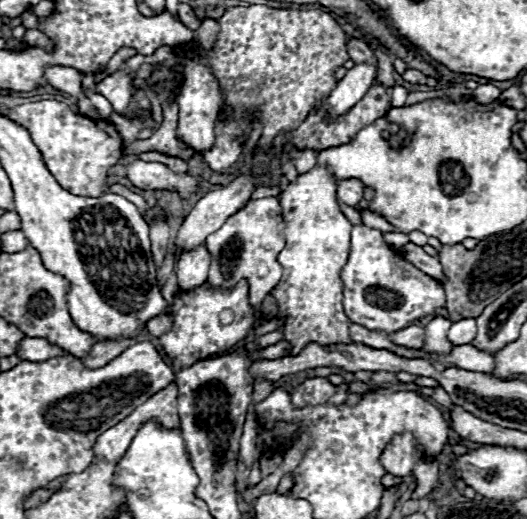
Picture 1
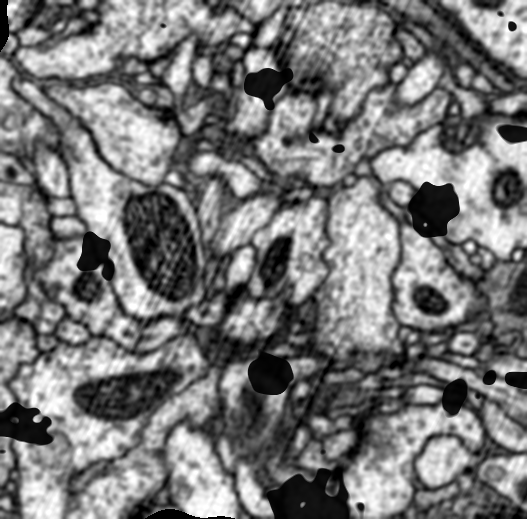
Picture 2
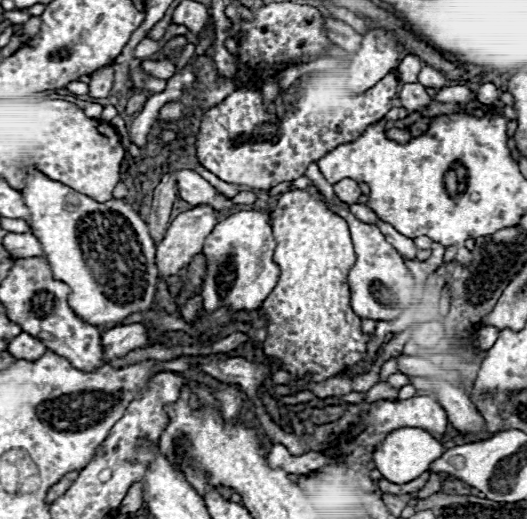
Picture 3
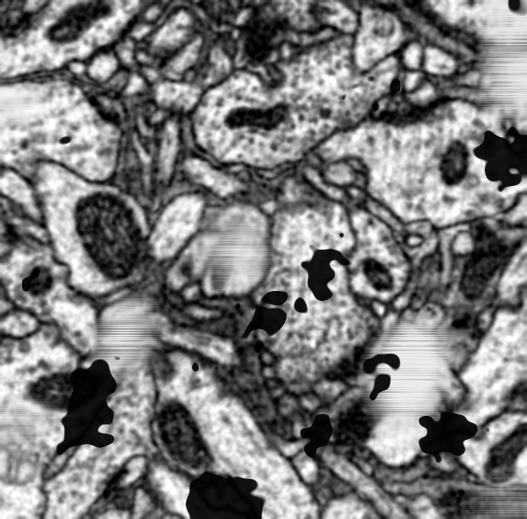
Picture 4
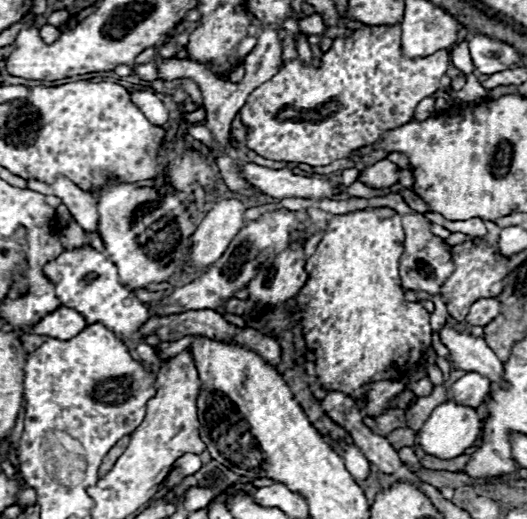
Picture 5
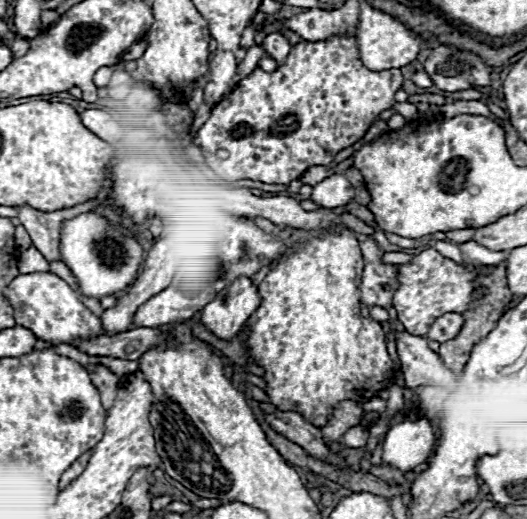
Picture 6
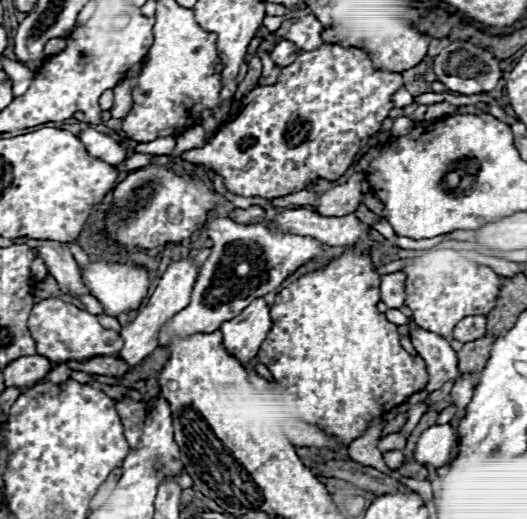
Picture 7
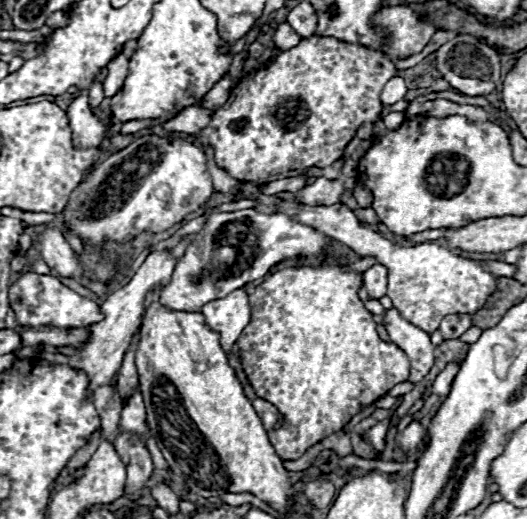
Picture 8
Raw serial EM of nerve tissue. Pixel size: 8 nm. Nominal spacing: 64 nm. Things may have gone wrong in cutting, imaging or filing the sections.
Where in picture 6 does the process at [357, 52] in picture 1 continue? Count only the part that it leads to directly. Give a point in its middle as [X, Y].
[316, 24]

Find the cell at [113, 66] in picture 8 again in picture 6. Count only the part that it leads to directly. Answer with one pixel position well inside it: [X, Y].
[120, 86]

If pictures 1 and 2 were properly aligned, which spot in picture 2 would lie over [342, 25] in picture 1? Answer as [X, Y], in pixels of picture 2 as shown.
[404, 28]

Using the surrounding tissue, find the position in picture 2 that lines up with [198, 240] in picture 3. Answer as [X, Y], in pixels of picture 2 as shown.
[247, 234]

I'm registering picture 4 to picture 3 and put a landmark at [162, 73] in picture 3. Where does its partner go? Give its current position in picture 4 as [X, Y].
[161, 54]

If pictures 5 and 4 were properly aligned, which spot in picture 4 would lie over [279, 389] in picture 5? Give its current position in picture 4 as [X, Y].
[230, 390]

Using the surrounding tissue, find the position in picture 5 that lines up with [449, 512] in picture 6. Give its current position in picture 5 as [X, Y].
[491, 494]

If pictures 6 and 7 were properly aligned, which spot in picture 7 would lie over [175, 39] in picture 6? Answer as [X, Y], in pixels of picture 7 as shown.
[177, 58]

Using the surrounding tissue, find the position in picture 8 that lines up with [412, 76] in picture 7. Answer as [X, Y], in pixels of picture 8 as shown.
[408, 71]

